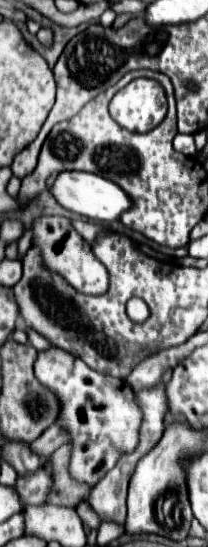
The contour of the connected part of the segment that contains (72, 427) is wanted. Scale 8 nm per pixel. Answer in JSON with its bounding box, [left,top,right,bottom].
[34,348,142,486]

